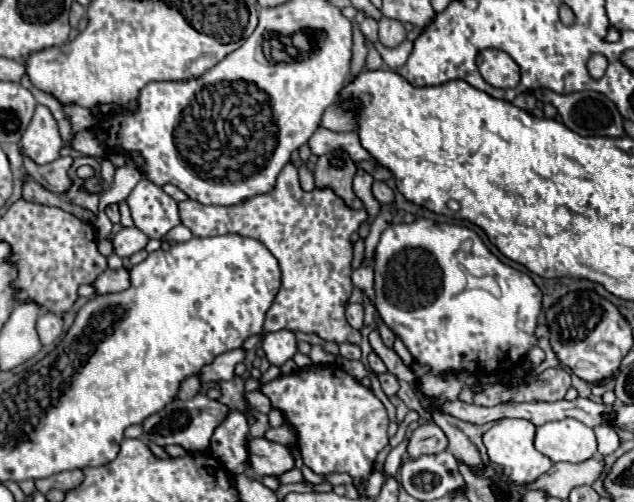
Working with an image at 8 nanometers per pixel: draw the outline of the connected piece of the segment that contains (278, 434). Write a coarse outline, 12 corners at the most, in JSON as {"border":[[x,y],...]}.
{"border":[[289,424],[269,428],[265,438],[279,444],[295,442],[295,430]]}

